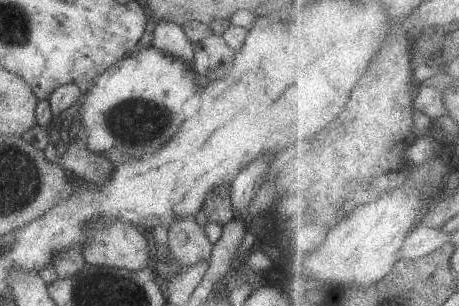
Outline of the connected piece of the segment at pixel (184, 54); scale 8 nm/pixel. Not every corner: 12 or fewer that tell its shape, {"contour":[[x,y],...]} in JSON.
{"contour":[[162,19],[150,45],[193,66],[193,44],[182,26]]}

